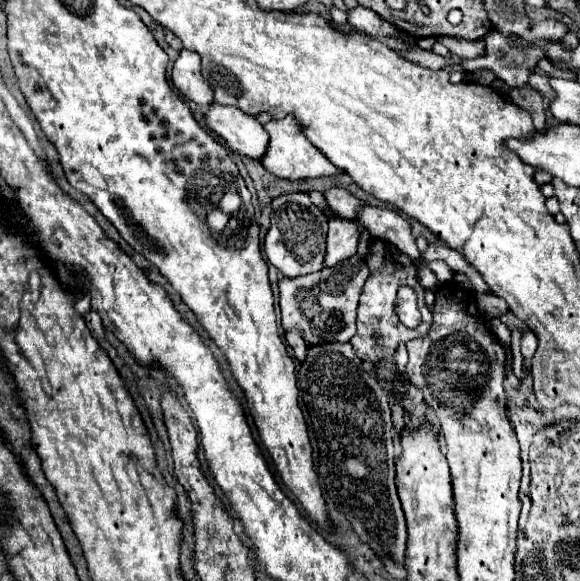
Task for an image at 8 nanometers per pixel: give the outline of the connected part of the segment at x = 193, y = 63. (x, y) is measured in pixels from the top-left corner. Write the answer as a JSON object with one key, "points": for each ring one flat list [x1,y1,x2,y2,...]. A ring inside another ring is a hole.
{"points":[[180,50,172,70,172,84,182,96,198,106,210,106,214,100,212,88,200,74,200,56,192,50]]}

